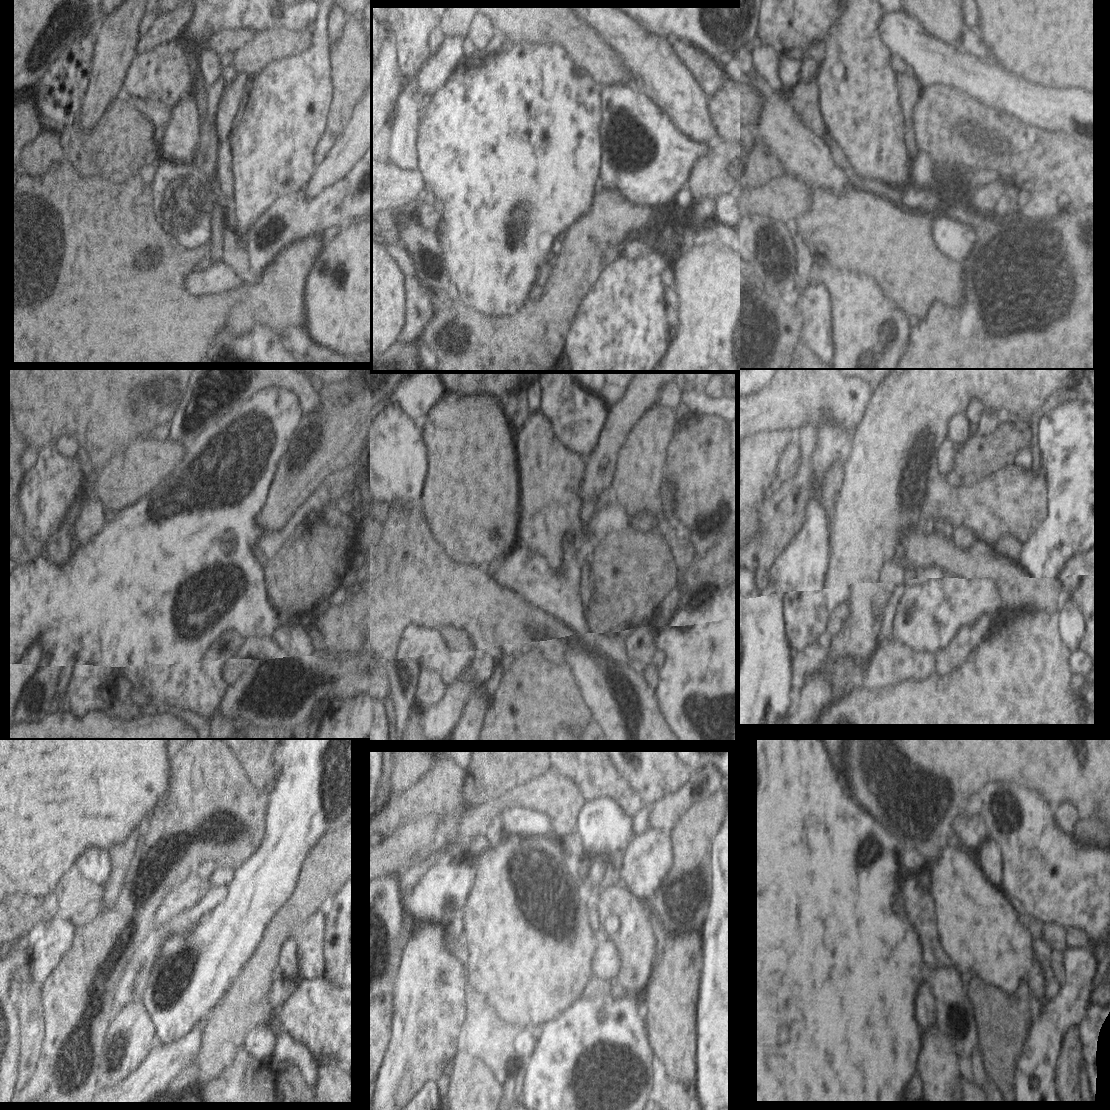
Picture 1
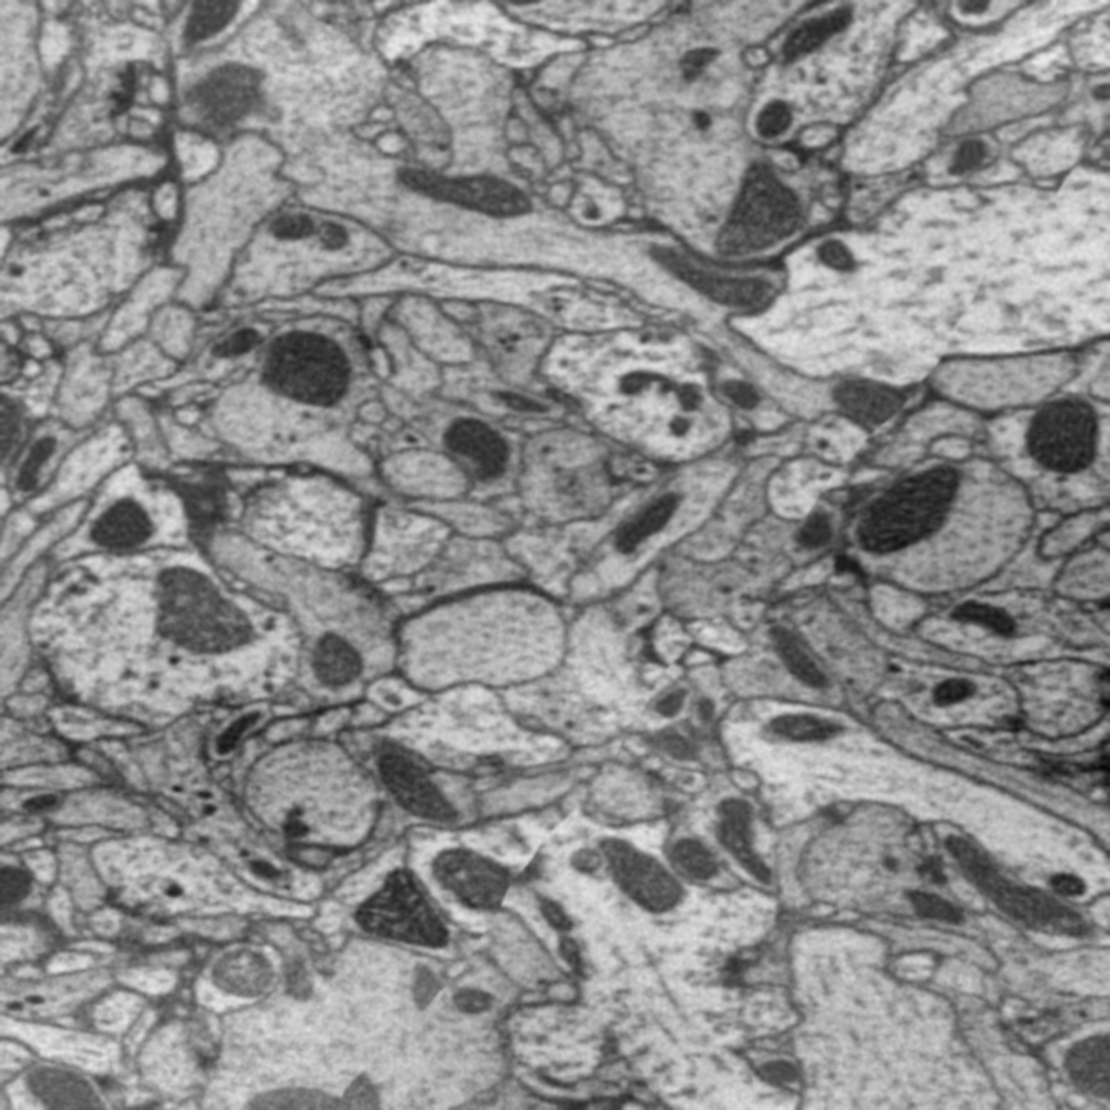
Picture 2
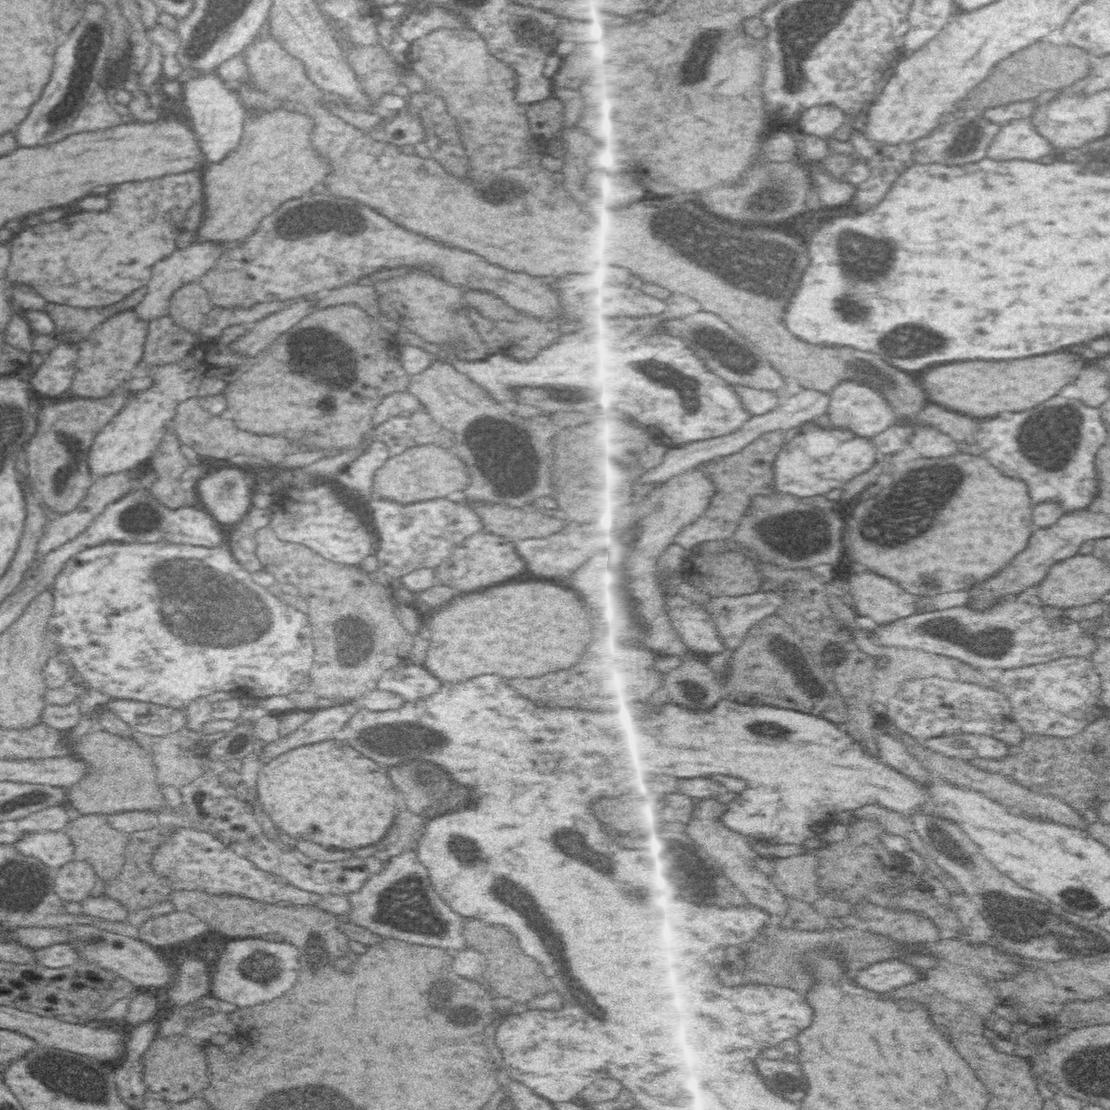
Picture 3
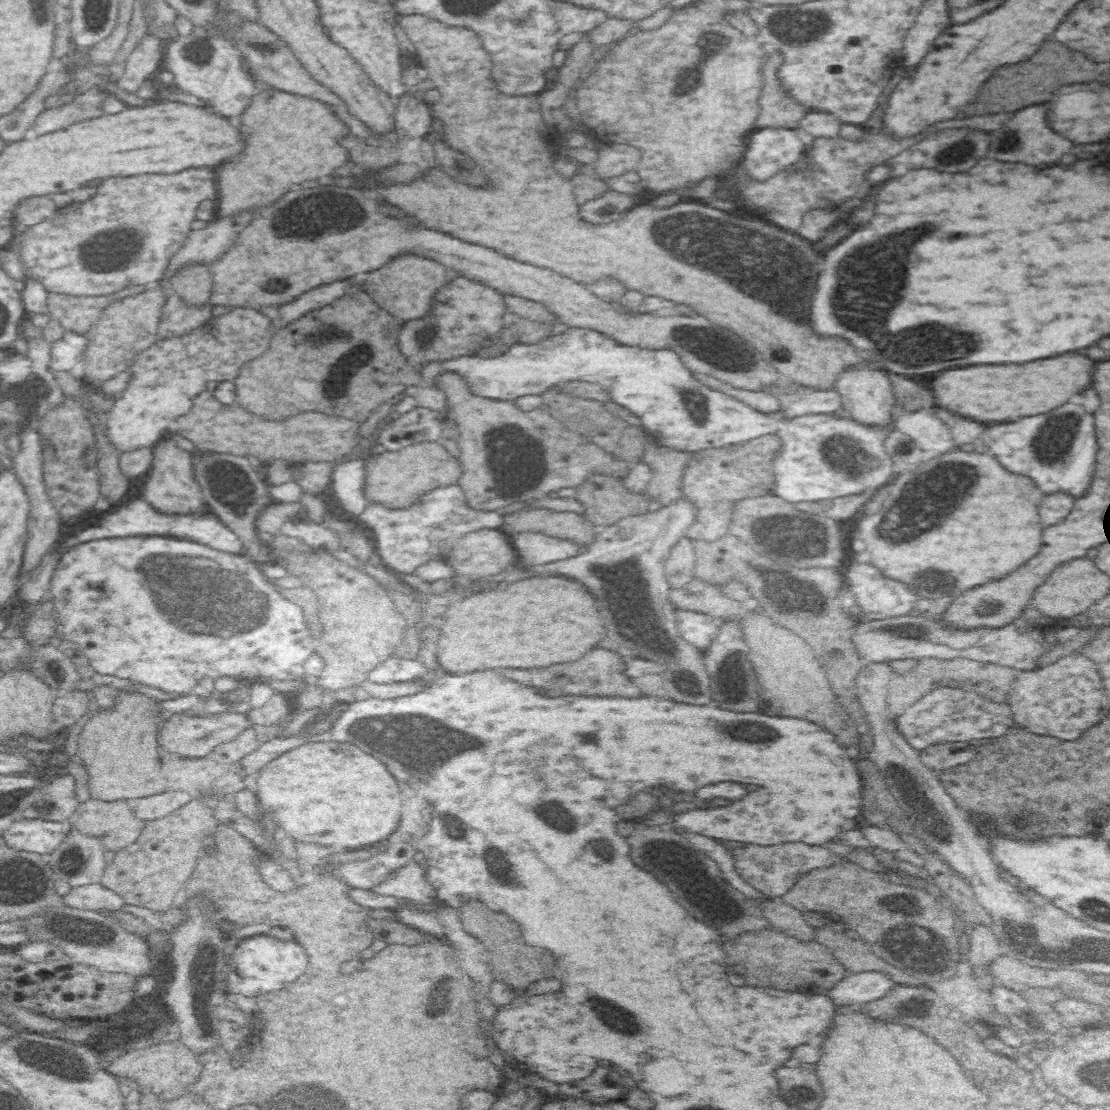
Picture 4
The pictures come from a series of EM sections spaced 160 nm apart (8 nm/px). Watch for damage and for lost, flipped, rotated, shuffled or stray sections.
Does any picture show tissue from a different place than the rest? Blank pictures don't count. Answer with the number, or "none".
none

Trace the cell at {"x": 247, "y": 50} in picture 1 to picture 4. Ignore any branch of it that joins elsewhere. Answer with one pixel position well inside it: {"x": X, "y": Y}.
{"x": 112, "y": 823}

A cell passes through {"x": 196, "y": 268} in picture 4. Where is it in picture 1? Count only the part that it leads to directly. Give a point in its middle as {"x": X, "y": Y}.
{"x": 783, "y": 199}

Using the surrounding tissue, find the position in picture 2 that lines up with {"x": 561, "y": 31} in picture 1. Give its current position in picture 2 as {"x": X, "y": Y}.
{"x": 12, "y": 602}

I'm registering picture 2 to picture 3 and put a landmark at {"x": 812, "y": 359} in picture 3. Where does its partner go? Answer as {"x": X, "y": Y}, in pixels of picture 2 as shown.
{"x": 802, "y": 379}

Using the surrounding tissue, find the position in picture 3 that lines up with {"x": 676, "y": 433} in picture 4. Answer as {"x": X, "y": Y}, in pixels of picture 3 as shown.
{"x": 675, "y": 426}

